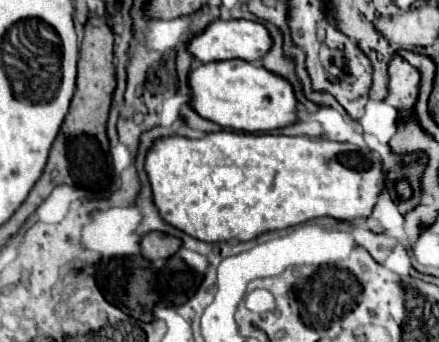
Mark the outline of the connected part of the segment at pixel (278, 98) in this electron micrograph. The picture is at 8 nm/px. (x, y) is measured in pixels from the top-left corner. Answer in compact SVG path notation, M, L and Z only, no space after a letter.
M231 59L219 63L201 63L189 75L189 87L193 93L191 107L201 117L235 131L267 133L289 127L299 117L299 103L291 83L285 77L249 61Z

